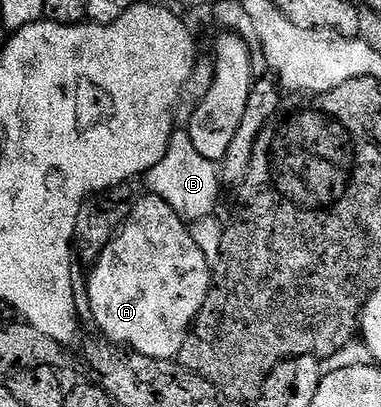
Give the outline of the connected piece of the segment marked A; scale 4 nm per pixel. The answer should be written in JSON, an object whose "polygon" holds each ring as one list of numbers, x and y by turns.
{"polygon":[[144,195,133,207,122,229,123,225,87,274,86,280,92,295,86,300,86,307,101,329,99,332,113,344,154,360,171,361,179,358,184,340,196,324,196,316,202,311,212,290,213,266,194,243,189,226,157,197]]}

